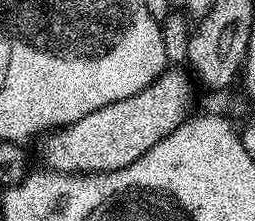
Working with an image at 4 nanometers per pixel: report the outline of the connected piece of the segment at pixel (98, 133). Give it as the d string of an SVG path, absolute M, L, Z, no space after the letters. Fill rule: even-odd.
M184 68L165 69L142 92L126 96L126 100L114 100L114 104L90 112L82 120L43 135L39 139L41 163L60 174L105 174L134 164L138 156L146 156L158 140L170 136L193 113L194 82L187 69L180 69Z

